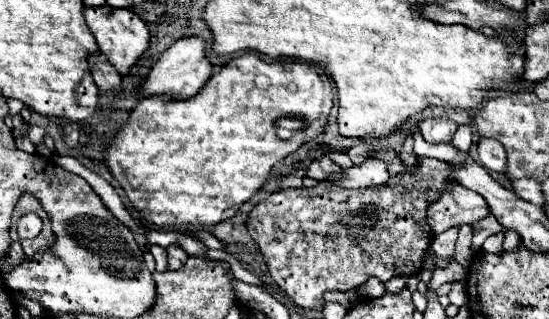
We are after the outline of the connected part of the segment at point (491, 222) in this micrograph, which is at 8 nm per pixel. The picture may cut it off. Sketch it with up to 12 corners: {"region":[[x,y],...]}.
{"region":[[493,215],[473,223],[473,253],[489,235],[503,231]]}

